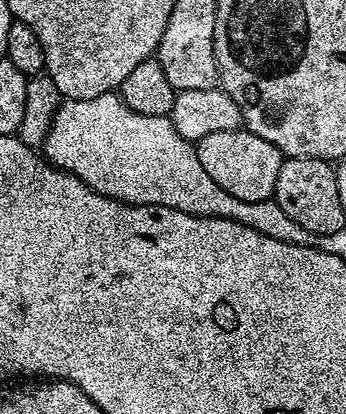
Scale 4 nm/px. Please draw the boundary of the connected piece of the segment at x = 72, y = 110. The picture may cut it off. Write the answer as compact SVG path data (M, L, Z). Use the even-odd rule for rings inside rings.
M119 92L98 95L94 99L81 101L65 100L56 112L54 123L48 137L44 140L42 153L57 169L64 169L78 179L82 179L91 189L116 201L125 201L128 205L170 205L178 211L192 213L196 217L221 217L242 223L262 235L270 235L270 239L278 239L282 243L300 245L300 237L312 234L278 207L275 199L246 203L242 199L234 199L230 191L222 191L210 175L206 175L202 163L196 154L195 144L182 139L172 126L171 116L155 117L154 115L138 115L130 111Z

